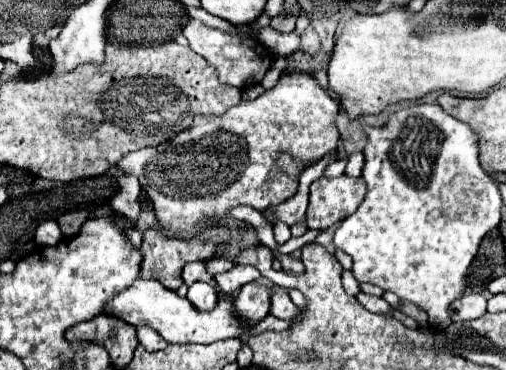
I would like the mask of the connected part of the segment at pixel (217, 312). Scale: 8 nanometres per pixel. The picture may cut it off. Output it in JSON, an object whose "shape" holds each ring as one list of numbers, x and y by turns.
{"shape":[[137,278,131,288,119,292,113,300,109,300,105,312,133,326,151,326,169,344,213,344,217,340,239,338,249,332,249,328,243,328,243,324,235,320,235,314,231,312,231,298,219,298,211,312,203,312,197,310,187,298,181,298,177,292,165,288,161,282,143,278]]}

